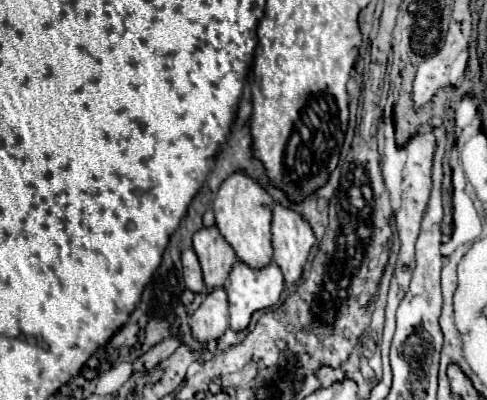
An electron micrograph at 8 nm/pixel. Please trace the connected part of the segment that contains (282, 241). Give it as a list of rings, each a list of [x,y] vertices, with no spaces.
[[[282,205],[274,207],[272,217],[272,245],[274,263],[284,275],[284,285],[292,287],[300,281],[310,249],[316,243],[310,225],[294,209]]]

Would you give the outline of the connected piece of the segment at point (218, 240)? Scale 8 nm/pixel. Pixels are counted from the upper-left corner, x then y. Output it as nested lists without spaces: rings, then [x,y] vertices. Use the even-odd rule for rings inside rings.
[[[204,227],[198,233],[194,233],[194,251],[204,271],[206,291],[210,293],[212,289],[224,289],[228,275],[236,263],[236,253],[224,241],[220,231],[216,227]]]

